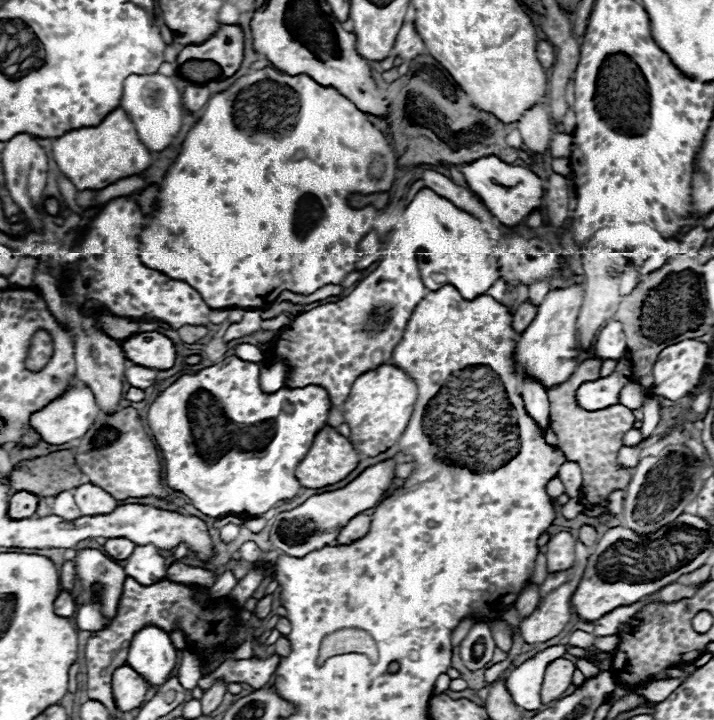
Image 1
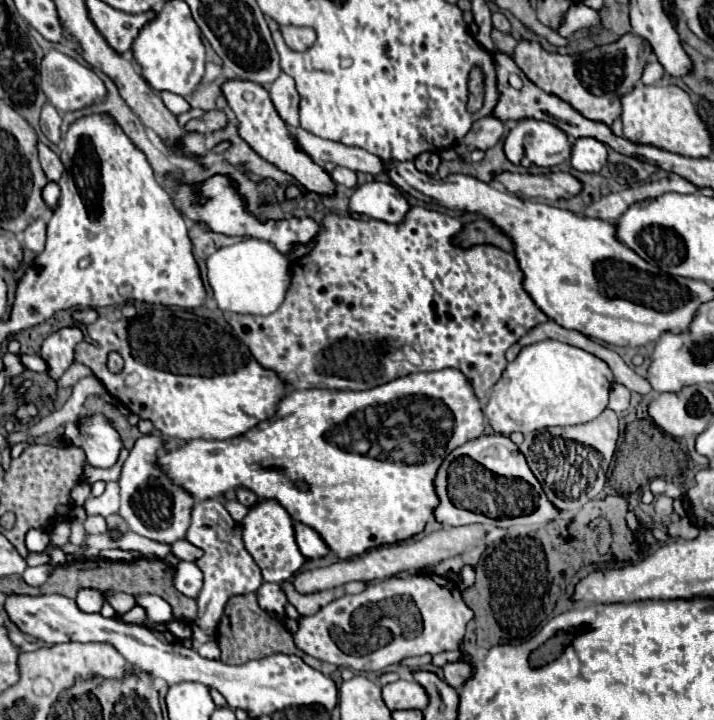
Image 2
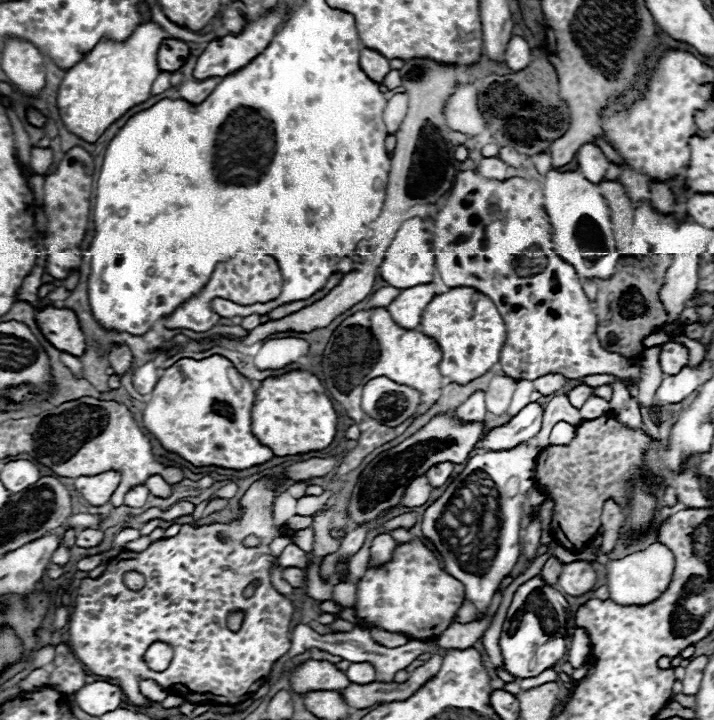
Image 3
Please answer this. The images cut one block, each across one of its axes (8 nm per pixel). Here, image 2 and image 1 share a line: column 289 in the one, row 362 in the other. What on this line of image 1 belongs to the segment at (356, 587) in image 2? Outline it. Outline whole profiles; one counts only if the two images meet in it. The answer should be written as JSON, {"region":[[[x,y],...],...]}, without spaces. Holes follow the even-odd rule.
{"region":[[[596,358],[584,360],[576,368],[576,372],[570,376],[568,382],[564,382],[562,386],[556,386],[548,392],[552,430],[558,438],[558,446],[564,452],[564,458],[568,462],[576,462],[580,466],[580,472],[582,472],[580,500],[582,500],[582,504],[588,504],[588,506],[602,504],[614,490],[624,490],[632,476],[632,470],[618,466],[618,450],[622,446],[624,434],[628,428],[634,426],[632,412],[626,406],[612,406],[612,408],[604,408],[600,412],[586,412],[586,410],[578,408],[574,402],[576,388],[582,382],[600,378],[600,366],[602,366],[602,362]]]}

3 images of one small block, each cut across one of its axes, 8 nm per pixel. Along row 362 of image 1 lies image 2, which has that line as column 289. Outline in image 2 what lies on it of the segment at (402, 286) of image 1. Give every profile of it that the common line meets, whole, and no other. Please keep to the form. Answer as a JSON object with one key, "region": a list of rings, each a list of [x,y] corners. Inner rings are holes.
{"region":[[[410,208],[408,216],[404,216],[404,220],[400,224],[384,224],[382,220],[356,220],[352,216],[338,216],[338,214],[326,214],[322,224],[320,224],[320,232],[314,240],[314,256],[312,250],[300,258],[294,258],[292,262],[292,284],[290,290],[286,294],[286,300],[280,304],[280,308],[268,316],[252,316],[252,314],[236,314],[236,312],[226,312],[224,318],[226,322],[234,328],[234,332],[238,334],[238,338],[250,348],[252,356],[264,366],[270,368],[274,372],[280,374],[280,378],[292,386],[292,388],[330,388],[330,390],[368,390],[380,384],[386,384],[398,376],[406,376],[412,372],[432,372],[432,370],[442,370],[442,368],[458,368],[462,370],[474,386],[476,396],[484,402],[488,390],[500,380],[504,368],[506,368],[506,350],[516,344],[530,328],[534,328],[536,324],[542,324],[548,320],[548,316],[536,308],[536,304],[532,302],[532,298],[526,294],[526,290],[522,288],[522,272],[518,268],[516,258],[510,252],[502,252],[496,246],[472,246],[468,250],[456,248],[450,244],[450,238],[454,234],[458,234],[462,230],[462,222],[448,216],[448,214],[440,214],[434,210],[426,210],[426,208]],[[408,342],[420,356],[422,356],[422,364],[420,366],[412,366],[410,362],[394,362],[388,364],[384,362],[384,352],[390,352],[392,348],[400,346]]]}

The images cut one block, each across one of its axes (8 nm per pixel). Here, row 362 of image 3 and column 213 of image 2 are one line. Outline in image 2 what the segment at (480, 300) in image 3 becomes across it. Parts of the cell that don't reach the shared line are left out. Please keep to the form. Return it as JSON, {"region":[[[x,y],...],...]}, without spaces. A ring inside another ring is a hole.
{"region":[[[444,368],[440,372],[406,374],[364,392],[328,392],[322,388],[288,390],[274,418],[260,422],[246,434],[228,440],[190,440],[182,448],[160,456],[158,464],[198,500],[220,496],[238,486],[252,490],[258,498],[274,498],[296,522],[314,528],[332,554],[352,558],[370,548],[420,534],[434,514],[436,504],[440,504],[434,478],[442,460],[454,448],[482,434],[484,412],[472,392],[470,380],[456,368]],[[418,416],[424,416],[420,428],[424,434],[422,442],[418,442]],[[296,480],[306,482],[308,490],[298,490]]]}

